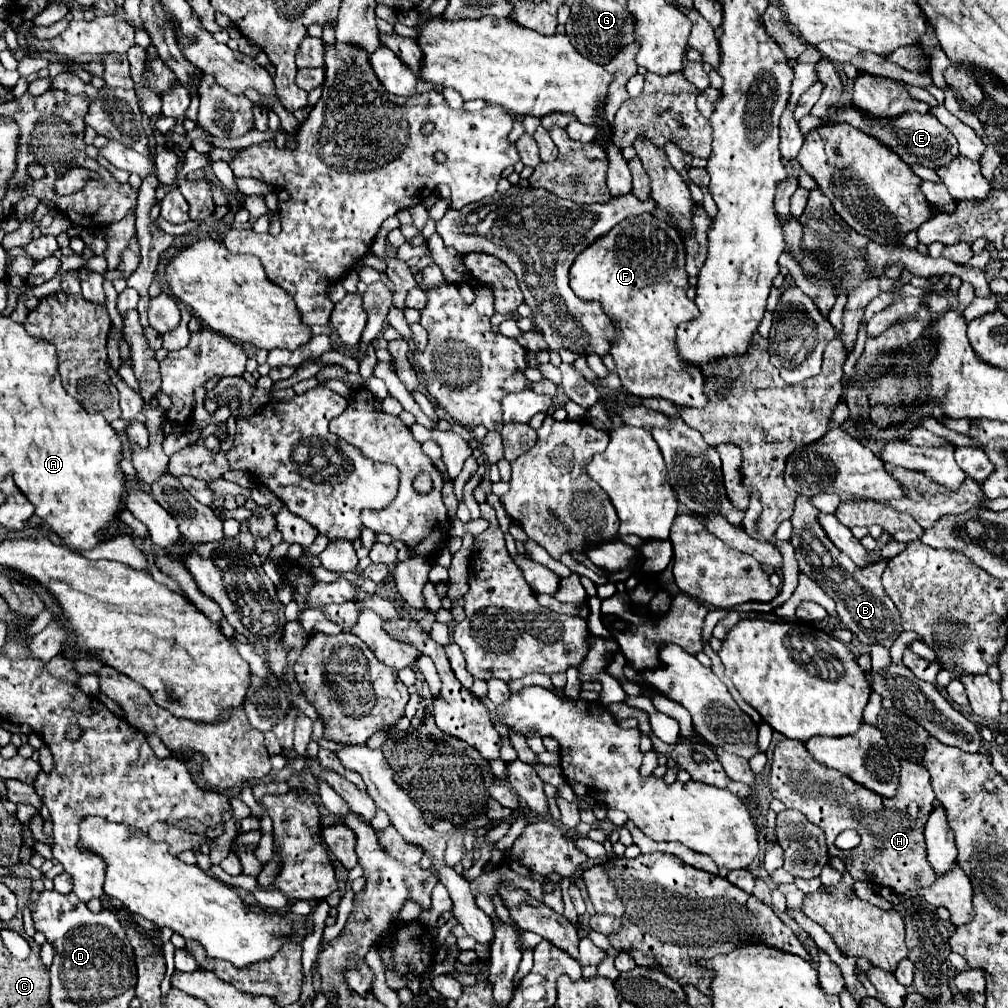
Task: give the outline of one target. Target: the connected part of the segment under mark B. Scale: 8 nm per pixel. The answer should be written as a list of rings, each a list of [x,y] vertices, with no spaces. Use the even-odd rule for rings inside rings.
[[[808,497],[796,499],[796,509],[792,515],[794,533],[790,537],[790,543],[796,549],[796,559],[800,563],[800,571],[810,575],[834,601],[836,611],[846,629],[850,629],[862,643],[878,643],[884,647],[892,647],[892,643],[902,633],[900,625],[900,611],[892,603],[892,599],[884,593],[884,587],[880,583],[882,571],[886,565],[874,563],[868,567],[858,567],[848,555],[842,555],[838,547],[826,539],[826,533],[822,527],[818,527],[818,509],[810,503]]]

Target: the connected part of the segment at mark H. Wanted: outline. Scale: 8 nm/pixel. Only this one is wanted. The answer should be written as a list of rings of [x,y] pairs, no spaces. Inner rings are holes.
[[[782,739],[774,749],[768,785],[772,797],[780,799],[786,809],[802,811],[812,823],[824,829],[830,857],[840,857],[846,865],[846,871],[856,881],[886,885],[894,893],[902,895],[910,889],[920,889],[934,883],[934,873],[930,873],[930,863],[926,863],[924,825],[936,799],[930,785],[930,775],[920,765],[902,765],[902,777],[912,777],[912,783],[900,783],[894,799],[882,799],[880,795],[872,795],[872,791],[866,791],[862,785],[854,783],[840,771],[828,769],[826,765],[818,763],[808,753],[804,743]],[[912,801],[918,803],[918,819],[912,819],[908,815],[908,805]],[[844,829],[854,829],[862,837],[858,847],[840,851],[834,845],[836,837]]]

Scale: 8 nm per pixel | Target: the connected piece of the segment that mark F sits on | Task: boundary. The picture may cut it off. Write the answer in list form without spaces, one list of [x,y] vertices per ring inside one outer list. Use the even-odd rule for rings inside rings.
[[[638,215],[638,217],[630,217],[630,219],[624,219],[622,223],[618,223],[618,227],[614,227],[614,231],[610,231],[610,235],[606,235],[606,239],[598,239],[598,243],[594,243],[594,247],[588,247],[586,251],[582,251],[582,255],[578,255],[578,259],[574,261],[574,267],[570,269],[570,287],[572,291],[584,299],[584,301],[598,301],[604,309],[604,313],[612,319],[614,327],[616,327],[616,339],[614,343],[610,345],[610,355],[614,357],[614,363],[616,363],[616,373],[622,381],[622,387],[630,393],[630,395],[636,395],[636,397],[664,397],[672,403],[678,403],[678,405],[686,405],[686,407],[704,407],[706,405],[706,395],[702,395],[702,383],[704,383],[704,377],[700,373],[698,367],[688,367],[688,363],[680,357],[678,349],[676,349],[676,329],[680,323],[684,321],[692,321],[700,315],[698,307],[694,301],[690,301],[686,297],[686,289],[688,289],[688,275],[684,271],[684,241],[680,237],[680,233],[676,229],[672,229],[670,225],[666,225],[664,221],[652,217],[652,215]]]

